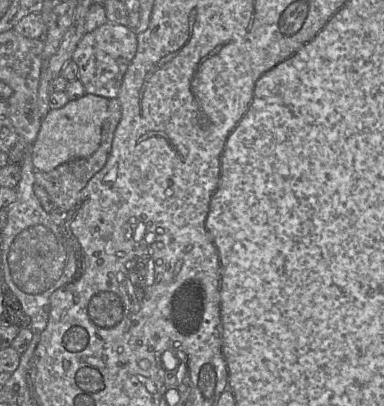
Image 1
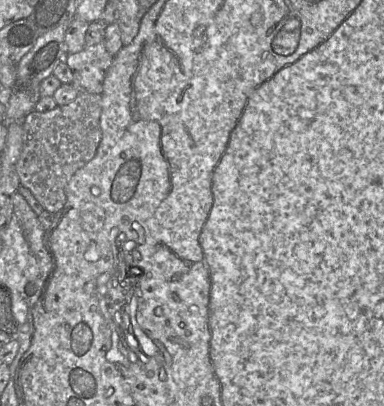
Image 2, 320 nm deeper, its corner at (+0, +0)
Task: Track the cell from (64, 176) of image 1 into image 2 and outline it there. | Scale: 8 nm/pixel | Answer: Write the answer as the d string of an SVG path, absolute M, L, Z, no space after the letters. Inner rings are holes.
M78 93L68 104L45 112L33 110L23 119L23 146L16 172L20 185L28 188L46 211L63 209L70 179L94 158L102 138L101 112L101 94Z

